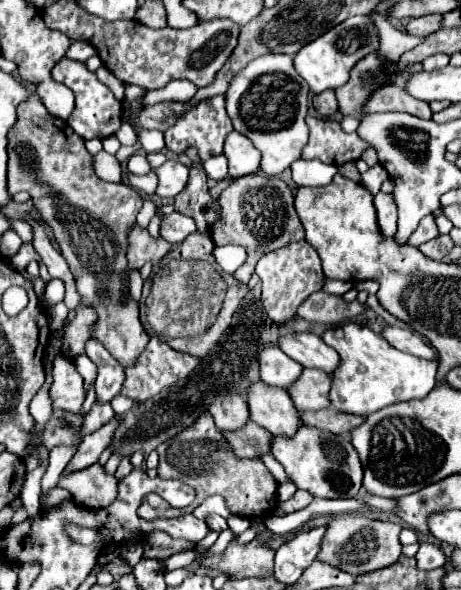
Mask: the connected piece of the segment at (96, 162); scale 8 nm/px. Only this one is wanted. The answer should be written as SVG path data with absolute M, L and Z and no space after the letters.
M106 151L92 155L92 165L94 165L94 171L104 181L116 181L118 183L122 179L122 169L118 167L118 159Z

